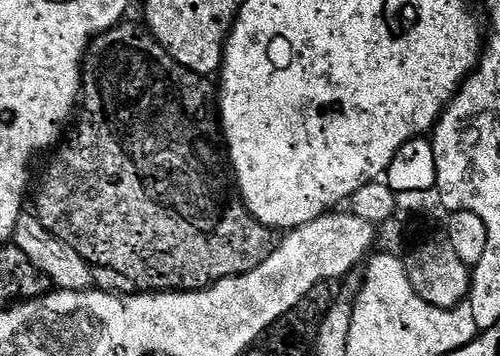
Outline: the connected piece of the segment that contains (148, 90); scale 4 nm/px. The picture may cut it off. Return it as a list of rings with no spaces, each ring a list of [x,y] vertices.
[[[124,21],[119,26],[111,27],[96,35],[87,46],[81,72],[81,110],[74,124],[75,132],[72,133],[68,143],[60,142],[54,148],[50,156],[52,159],[48,161],[47,168],[39,179],[39,192],[35,195],[33,213],[39,218],[41,225],[49,229],[53,237],[57,237],[69,249],[77,249],[77,253],[81,253],[85,262],[95,267],[117,270],[122,276],[129,277],[140,292],[203,291],[206,287],[214,287],[222,279],[232,279],[257,269],[257,265],[273,257],[281,239],[272,228],[261,225],[261,221],[257,221],[253,213],[249,213],[249,209],[243,204],[243,197],[239,194],[231,169],[231,160],[227,154],[227,141],[223,138],[217,91],[216,88],[211,88],[212,80],[193,73],[177,61],[173,61],[173,57],[169,57],[166,49],[151,36],[151,32],[142,26],[139,27],[134,27],[130,21]]]

